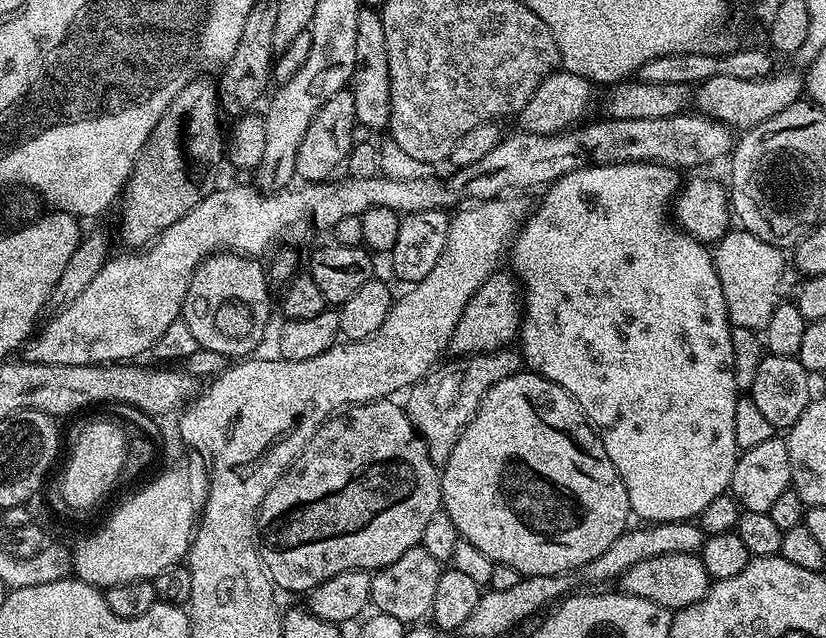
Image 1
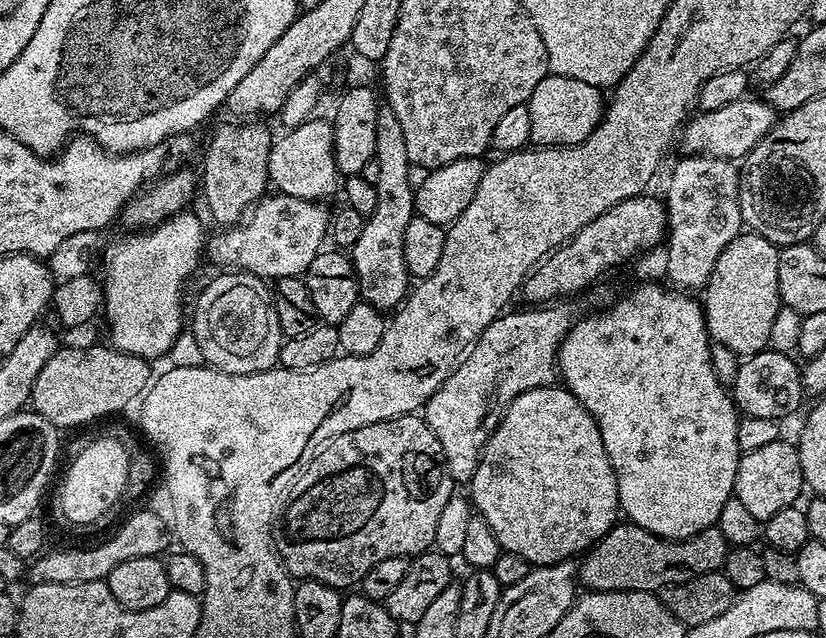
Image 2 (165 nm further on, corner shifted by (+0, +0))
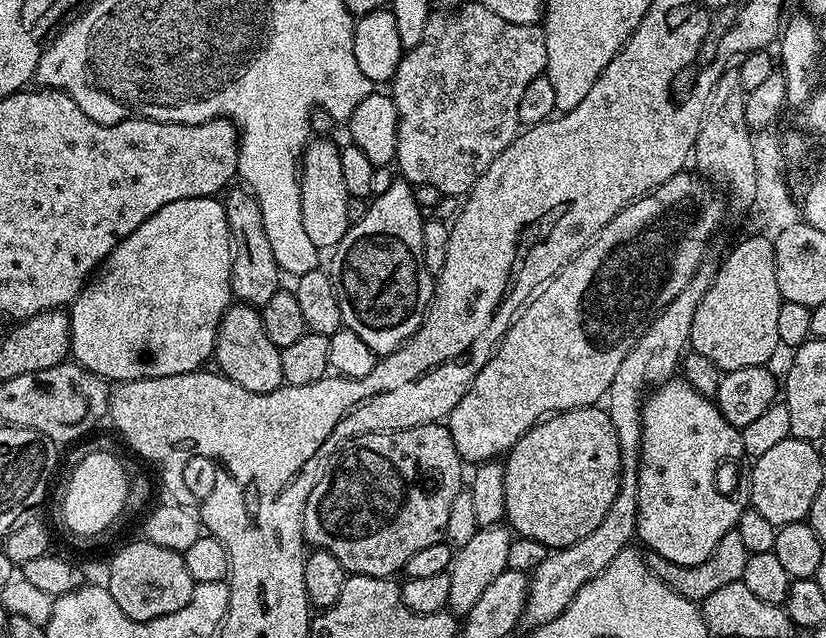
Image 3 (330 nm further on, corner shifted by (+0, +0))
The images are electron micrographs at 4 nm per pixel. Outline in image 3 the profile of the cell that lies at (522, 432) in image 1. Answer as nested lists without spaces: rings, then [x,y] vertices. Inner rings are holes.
[[[599,406],[549,415],[508,449],[503,466],[507,527],[516,536],[542,542],[549,550],[570,546],[578,538],[586,538],[590,530],[598,530],[598,522],[606,518],[606,510],[610,510],[610,502],[614,502],[620,485],[618,438],[614,426],[610,426],[610,418]]]

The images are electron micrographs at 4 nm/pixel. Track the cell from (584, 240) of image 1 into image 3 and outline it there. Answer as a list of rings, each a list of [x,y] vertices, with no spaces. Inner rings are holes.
[[[673,378],[661,384],[645,399],[642,414],[642,446],[640,447],[640,469],[638,470],[638,522],[636,523],[636,535],[639,543],[645,544],[645,549],[659,554],[670,562],[678,566],[698,566],[714,554],[718,546],[718,541],[722,539],[722,534],[733,531],[738,522],[738,518],[743,514],[746,505],[749,503],[748,478],[749,469],[739,464],[739,460],[745,459],[740,429],[730,426],[726,418],[716,409],[715,403],[709,397],[703,396],[698,390],[689,386],[687,380],[683,378]]]

